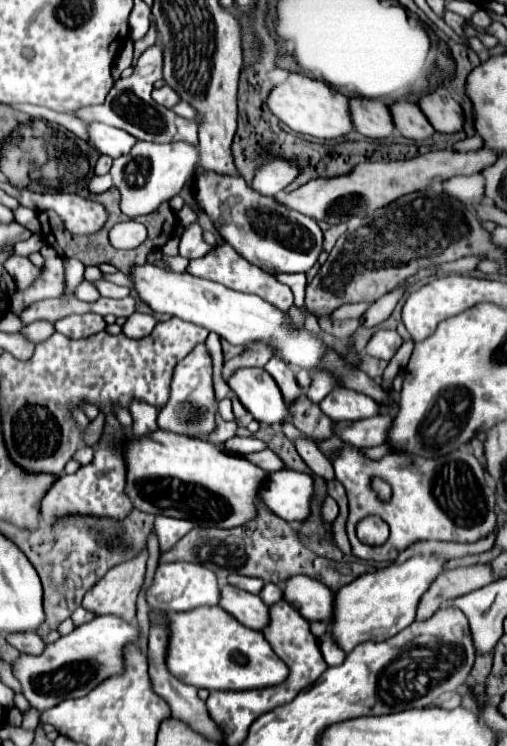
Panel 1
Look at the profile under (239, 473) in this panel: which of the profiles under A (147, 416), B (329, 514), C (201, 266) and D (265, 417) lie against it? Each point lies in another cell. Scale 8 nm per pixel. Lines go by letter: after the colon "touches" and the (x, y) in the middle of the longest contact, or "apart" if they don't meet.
A: touches (143, 437)
B: apart
C: apart
D: apart

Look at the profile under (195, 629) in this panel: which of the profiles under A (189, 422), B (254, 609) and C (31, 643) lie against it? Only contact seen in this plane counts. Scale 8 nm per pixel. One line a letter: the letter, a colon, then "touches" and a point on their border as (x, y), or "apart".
A: apart
B: touches (238, 620)
C: apart

